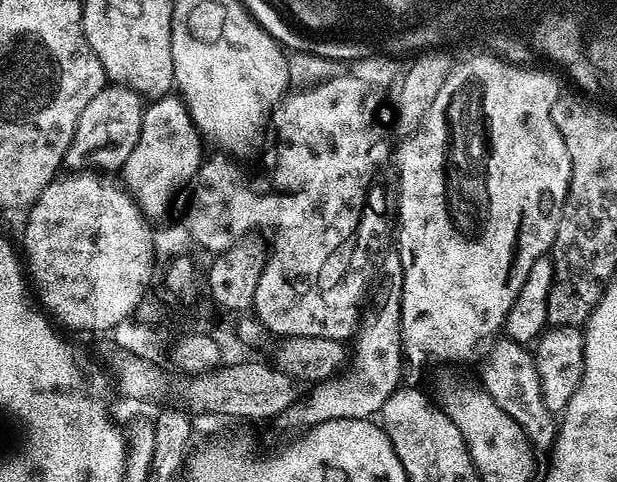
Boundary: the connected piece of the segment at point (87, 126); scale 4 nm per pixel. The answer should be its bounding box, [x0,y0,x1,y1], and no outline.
[66,83,144,173]

